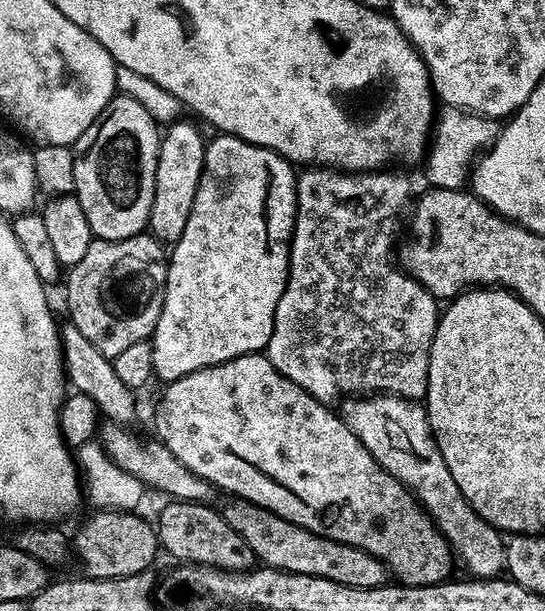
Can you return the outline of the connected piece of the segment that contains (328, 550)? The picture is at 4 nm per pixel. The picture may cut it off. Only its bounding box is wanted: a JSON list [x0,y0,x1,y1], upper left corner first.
[222,496,390,588]

